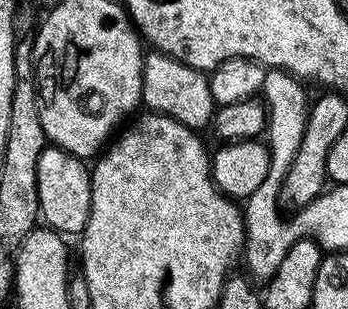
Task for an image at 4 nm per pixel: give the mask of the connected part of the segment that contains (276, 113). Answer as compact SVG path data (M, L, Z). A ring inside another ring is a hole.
M279 69L265 70L262 102L268 113L266 142L270 153L270 171L266 173L262 185L258 185L258 189L254 189L254 193L250 193L250 197L242 203L244 213L242 263L244 259L245 265L248 266L247 274L256 281L272 279L278 265L282 265L282 257L286 257L290 245L294 245L294 241L302 235L302 231L298 228L287 227L280 220L276 207L278 208L280 186L284 175L294 161L294 153L298 153L298 145L302 141L302 133L308 120L310 95L308 99L304 90L306 90L305 84L295 79L293 75L288 75Z

